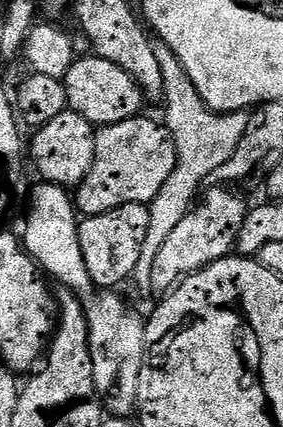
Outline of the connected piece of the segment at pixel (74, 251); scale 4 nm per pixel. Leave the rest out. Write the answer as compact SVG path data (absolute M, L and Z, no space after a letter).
M43 181L32 191L31 202L27 205L27 226L21 232L21 240L23 248L40 270L52 282L60 281L67 288L66 292L78 297L83 305L89 327L93 379L100 398L115 405L134 406L139 395L145 355L145 317L125 298L118 297L118 292L100 291L95 285L89 275L89 267L85 267L85 255L81 251L77 206L64 186Z

